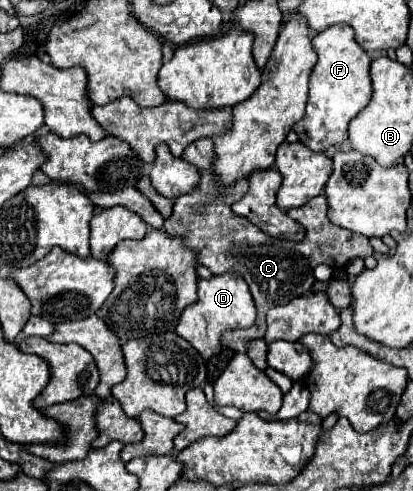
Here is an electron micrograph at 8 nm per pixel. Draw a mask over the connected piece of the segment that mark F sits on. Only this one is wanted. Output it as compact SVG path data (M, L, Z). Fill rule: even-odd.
M336 24L318 32L312 38L312 46L318 52L318 62L310 76L310 96L306 104L306 114L294 124L294 130L302 144L314 152L324 152L330 146L340 146L348 138L350 120L368 106L372 96L370 76L364 74L362 66L370 66L370 56L354 40L352 28L348 24Z

